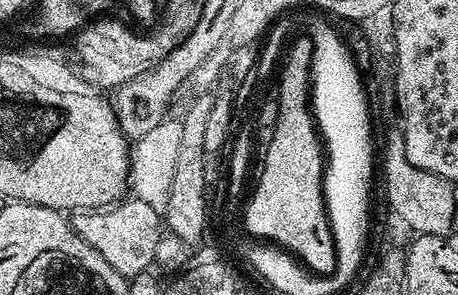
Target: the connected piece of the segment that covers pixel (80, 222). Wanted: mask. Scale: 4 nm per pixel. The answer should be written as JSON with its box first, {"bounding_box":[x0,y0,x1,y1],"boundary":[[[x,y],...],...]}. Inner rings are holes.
{"bounding_box":[69,195,165,277],"boundary":[[[134,195],[110,207],[72,212],[69,220],[73,231],[77,231],[77,235],[81,235],[81,239],[85,239],[85,243],[89,243],[89,247],[123,277],[136,277],[156,264],[157,245],[164,236],[165,225],[160,210],[149,207],[149,203],[141,203]]]}

